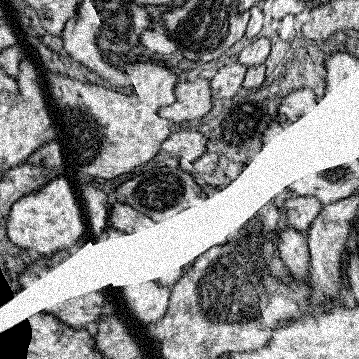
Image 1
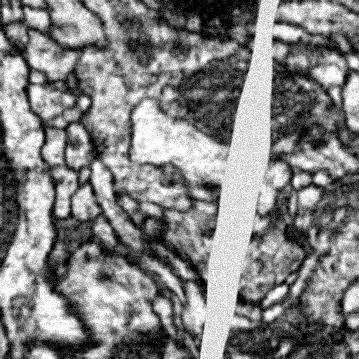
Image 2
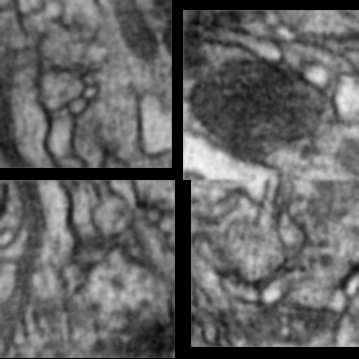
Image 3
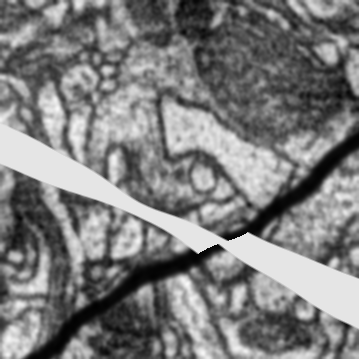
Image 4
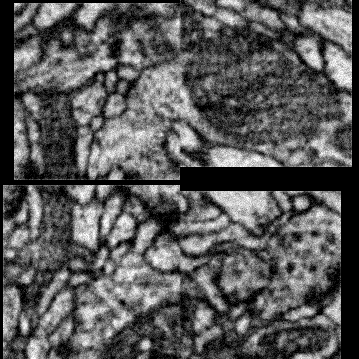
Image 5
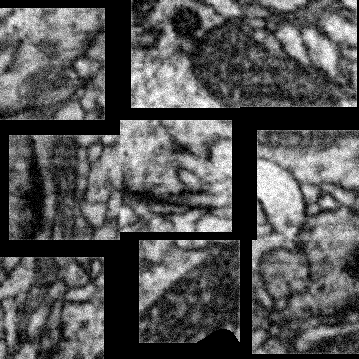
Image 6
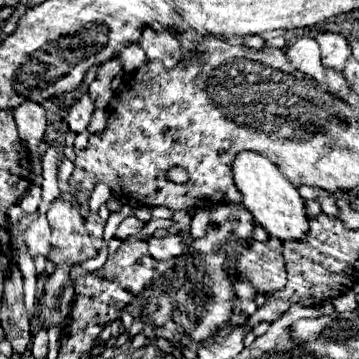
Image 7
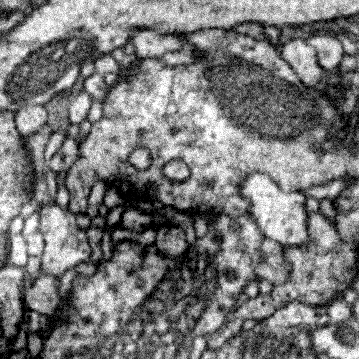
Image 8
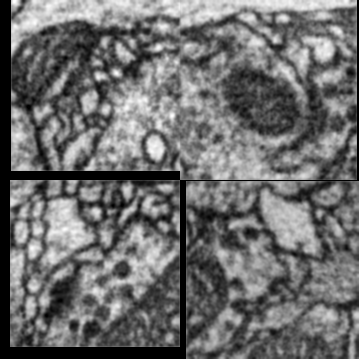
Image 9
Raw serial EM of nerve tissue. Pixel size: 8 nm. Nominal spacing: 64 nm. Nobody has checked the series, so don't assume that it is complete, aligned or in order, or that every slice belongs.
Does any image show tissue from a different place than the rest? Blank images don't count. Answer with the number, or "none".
1

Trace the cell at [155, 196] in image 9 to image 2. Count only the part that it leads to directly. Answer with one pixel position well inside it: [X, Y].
[83, 206]

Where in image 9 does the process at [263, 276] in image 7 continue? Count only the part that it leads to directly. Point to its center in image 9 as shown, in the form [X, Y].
[298, 273]

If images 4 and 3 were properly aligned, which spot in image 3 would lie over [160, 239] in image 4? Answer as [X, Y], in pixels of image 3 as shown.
[149, 218]

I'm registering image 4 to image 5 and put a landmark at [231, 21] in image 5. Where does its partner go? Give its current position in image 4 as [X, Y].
[242, 3]

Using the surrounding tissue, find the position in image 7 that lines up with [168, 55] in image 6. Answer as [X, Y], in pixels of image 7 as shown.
[176, 81]

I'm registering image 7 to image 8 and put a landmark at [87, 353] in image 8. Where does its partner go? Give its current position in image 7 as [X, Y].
[85, 356]

